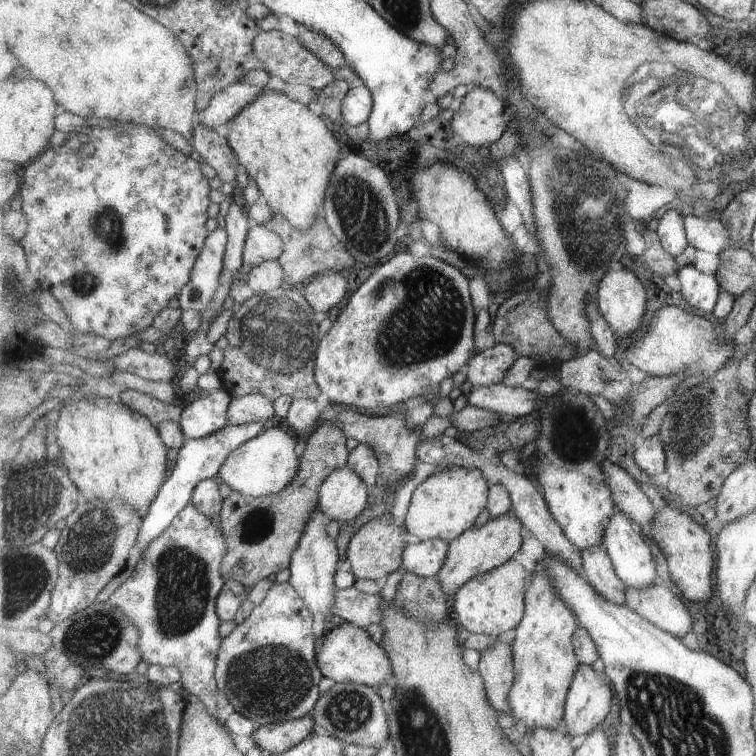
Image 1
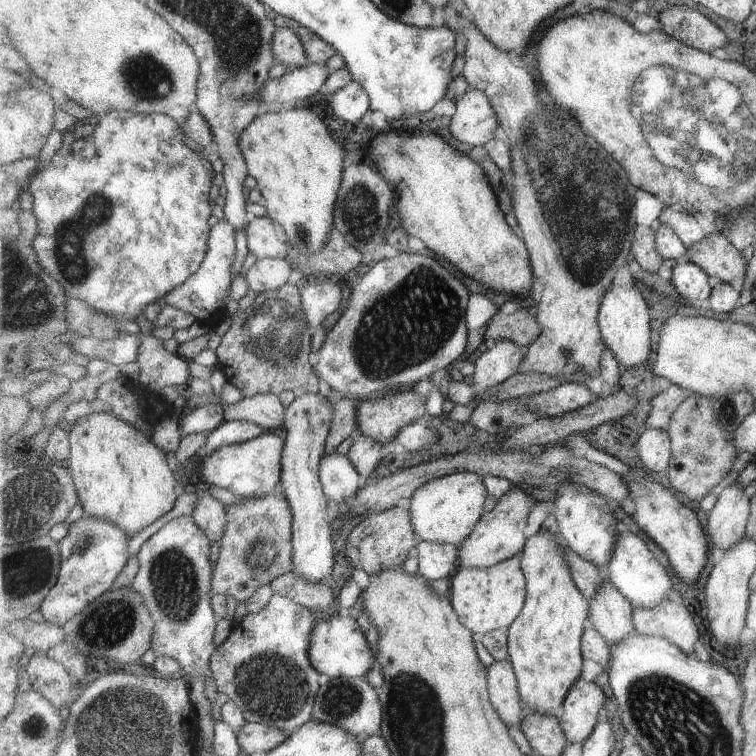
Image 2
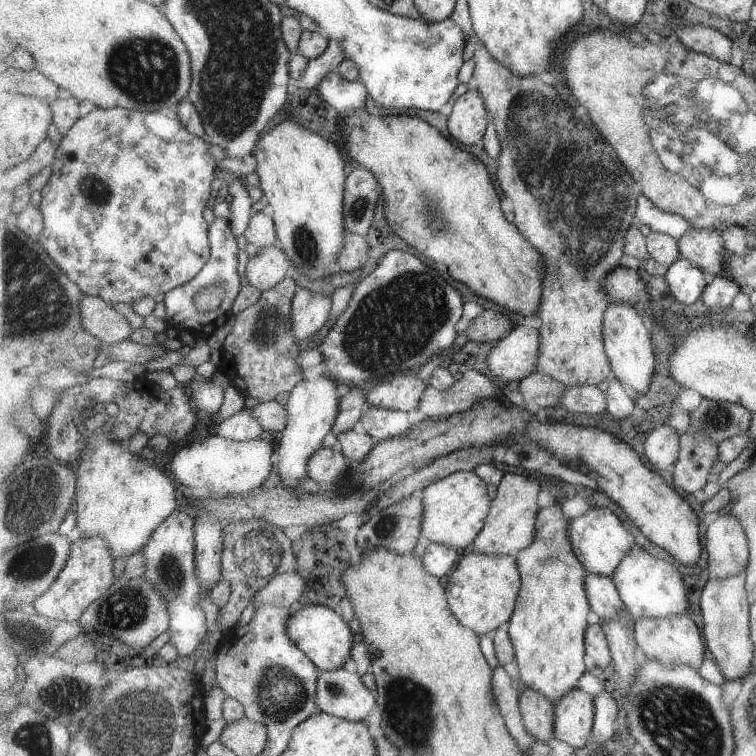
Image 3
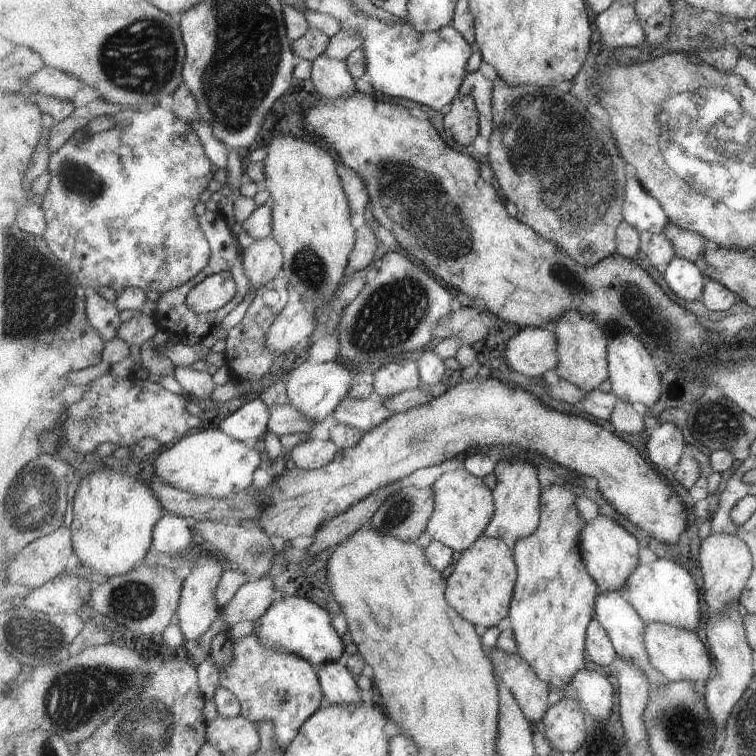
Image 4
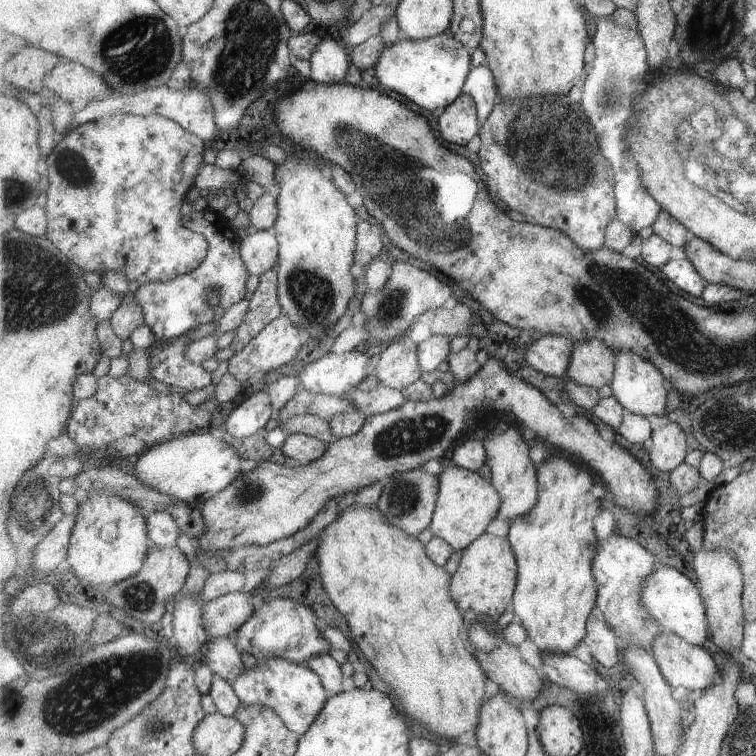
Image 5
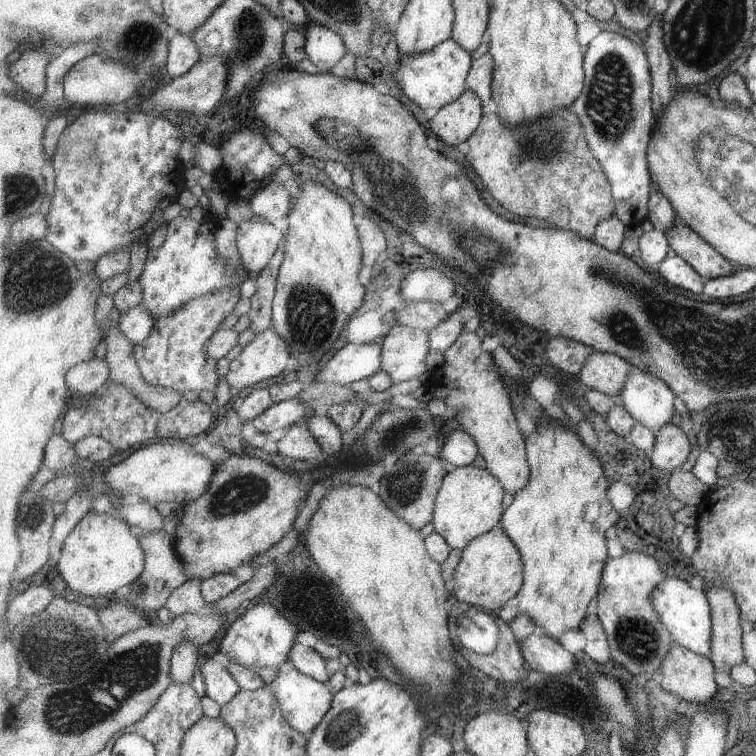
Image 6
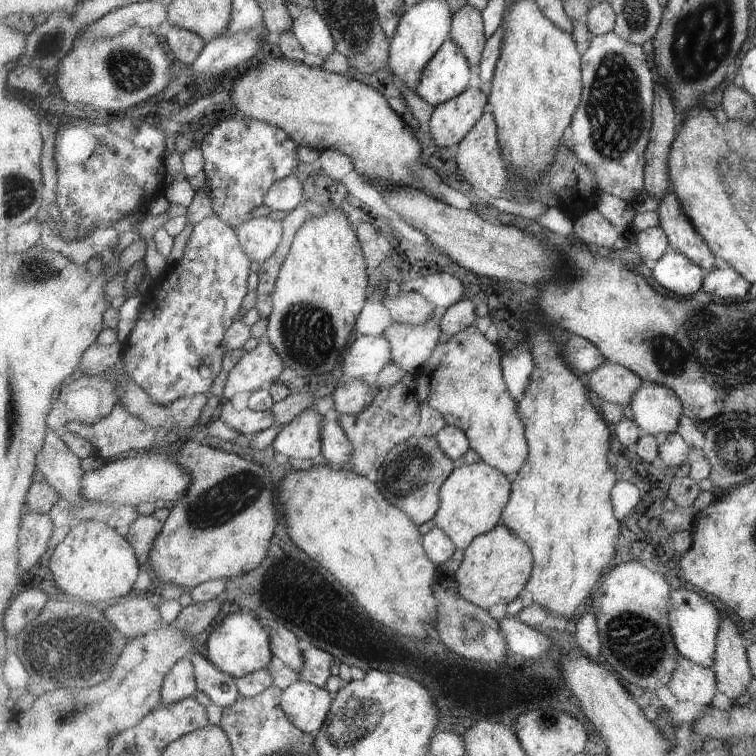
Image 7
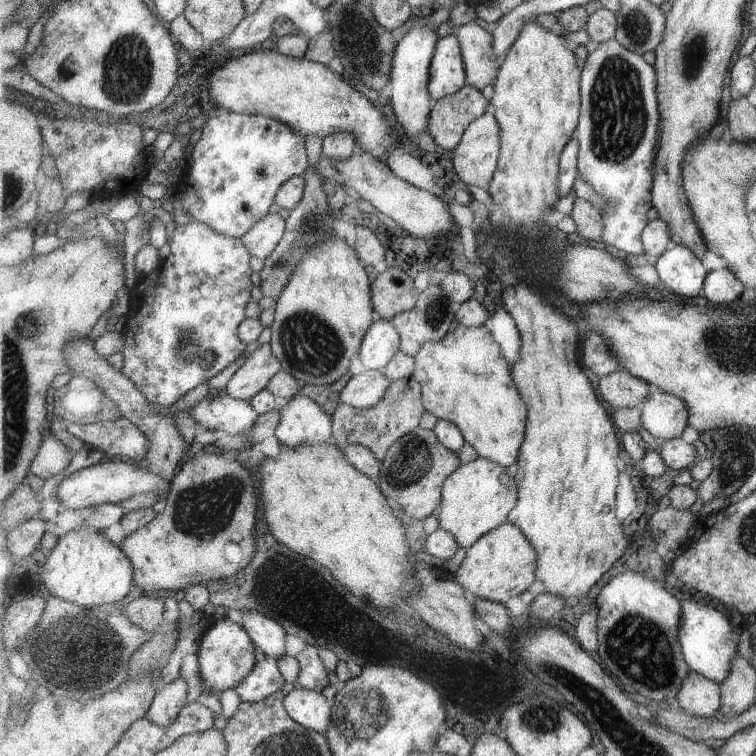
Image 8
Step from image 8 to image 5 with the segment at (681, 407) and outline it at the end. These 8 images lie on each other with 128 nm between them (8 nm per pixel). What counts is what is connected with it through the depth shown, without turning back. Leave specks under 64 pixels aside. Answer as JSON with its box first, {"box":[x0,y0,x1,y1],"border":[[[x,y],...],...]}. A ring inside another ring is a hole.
{"box":[611,352,672,416],"border":[[[619,352],[618,362],[614,372],[614,380],[611,384],[615,398],[630,413],[647,416],[663,416],[667,412],[667,400],[672,384],[663,376],[662,371],[652,362],[645,360],[634,352]]]}

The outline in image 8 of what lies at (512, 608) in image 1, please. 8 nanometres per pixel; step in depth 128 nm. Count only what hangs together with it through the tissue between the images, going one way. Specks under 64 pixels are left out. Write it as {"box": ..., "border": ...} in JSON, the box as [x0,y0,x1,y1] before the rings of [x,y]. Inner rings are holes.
{"box":[455,520,538,603],"border":[[[510,520],[466,548],[466,557],[455,573],[471,596],[504,603],[513,594],[523,594],[538,579],[538,552],[520,526]]]}

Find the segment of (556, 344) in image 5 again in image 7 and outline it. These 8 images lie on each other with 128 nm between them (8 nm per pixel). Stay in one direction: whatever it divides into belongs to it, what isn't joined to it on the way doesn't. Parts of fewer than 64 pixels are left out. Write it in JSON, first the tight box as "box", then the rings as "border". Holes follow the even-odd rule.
{"box":[562,335,606,374],"border":[[[581,335],[573,336],[564,345],[562,352],[570,366],[585,372],[585,374],[591,374],[606,361],[599,347]]]}

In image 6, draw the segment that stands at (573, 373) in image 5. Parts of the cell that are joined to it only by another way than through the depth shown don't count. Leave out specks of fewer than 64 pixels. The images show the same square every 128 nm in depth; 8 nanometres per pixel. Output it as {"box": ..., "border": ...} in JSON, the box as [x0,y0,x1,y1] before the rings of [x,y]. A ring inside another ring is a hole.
{"box":[579,350,632,396],"border":[[[593,350],[580,372],[579,381],[594,391],[621,396],[632,368],[632,364],[619,355]]]}

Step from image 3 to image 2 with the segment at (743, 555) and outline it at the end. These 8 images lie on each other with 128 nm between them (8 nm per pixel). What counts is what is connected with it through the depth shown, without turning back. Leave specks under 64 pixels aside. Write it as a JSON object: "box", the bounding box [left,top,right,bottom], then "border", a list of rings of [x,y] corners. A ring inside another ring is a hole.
{"box":[707,480,752,550],"border":[[[736,480],[721,492],[708,514],[707,536],[721,550],[733,549],[747,534],[752,499],[743,494]]]}

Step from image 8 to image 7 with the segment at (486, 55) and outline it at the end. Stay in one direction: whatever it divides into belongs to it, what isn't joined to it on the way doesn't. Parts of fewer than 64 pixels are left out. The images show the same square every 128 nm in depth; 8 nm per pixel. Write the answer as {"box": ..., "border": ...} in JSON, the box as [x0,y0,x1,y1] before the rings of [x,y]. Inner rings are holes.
{"box":[450,4,488,71],"border":[[[465,4],[454,14],[450,36],[458,43],[463,54],[466,54],[472,68],[477,71],[488,41],[482,12],[473,8],[473,5]]]}

